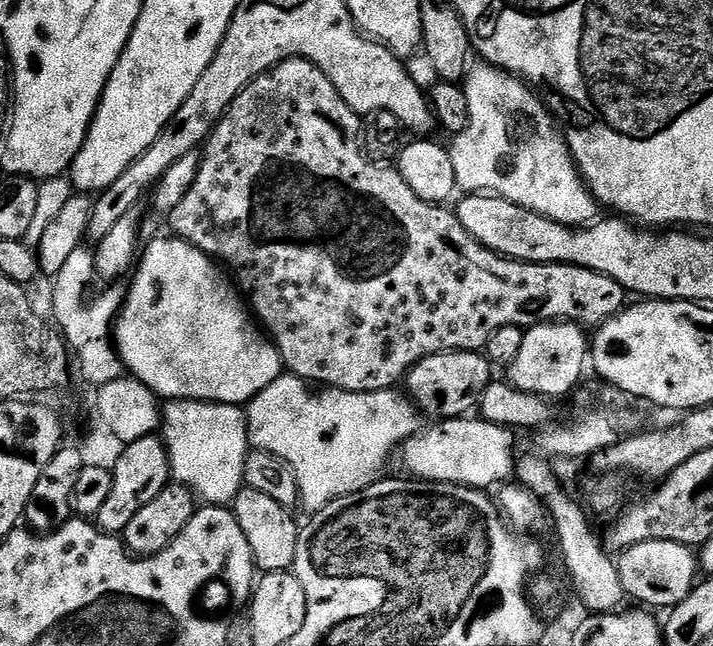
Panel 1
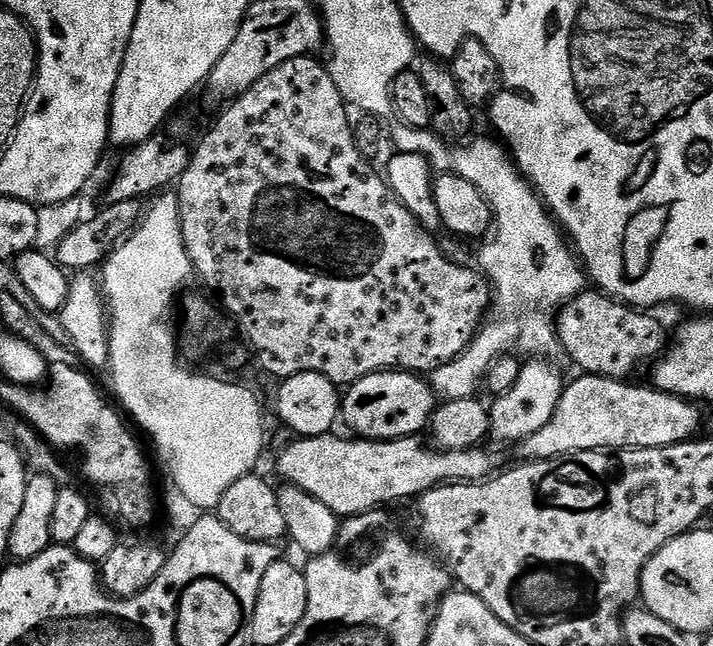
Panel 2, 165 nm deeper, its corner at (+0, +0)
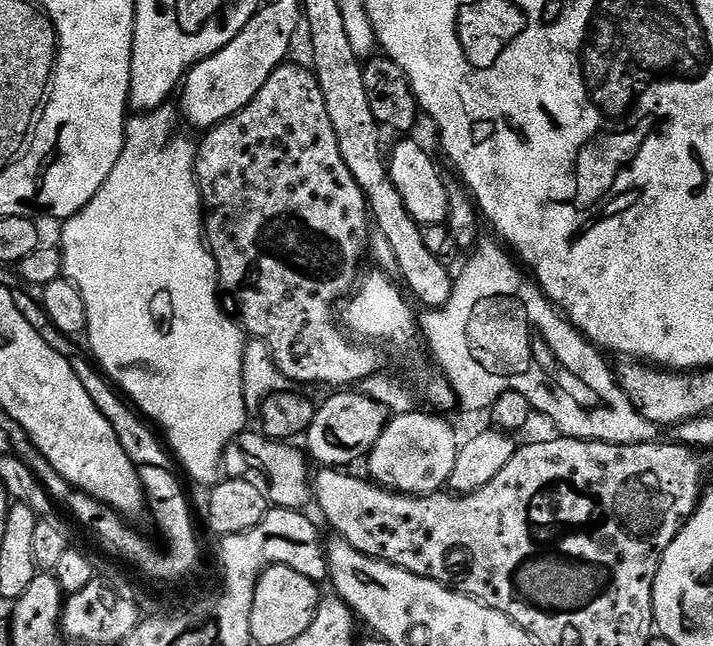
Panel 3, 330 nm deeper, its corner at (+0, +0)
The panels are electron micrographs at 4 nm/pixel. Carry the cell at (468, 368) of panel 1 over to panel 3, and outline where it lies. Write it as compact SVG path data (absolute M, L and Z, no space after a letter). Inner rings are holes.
M336 390L324 405L316 408L306 439L306 452L317 465L326 468L347 469L355 460L363 461L378 442L382 430L390 419L390 413L374 398L359 390Z

